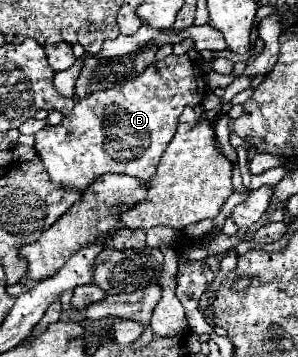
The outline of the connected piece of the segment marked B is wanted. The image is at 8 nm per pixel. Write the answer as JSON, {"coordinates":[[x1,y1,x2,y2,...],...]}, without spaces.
{"coordinates":[[169,55,151,63,133,81,97,91,79,99,69,115,55,127,35,135,37,155,43,159,53,183,85,191,105,173,125,173,149,181,167,143,173,139,183,109,197,107,207,93,207,83,189,55]]}

